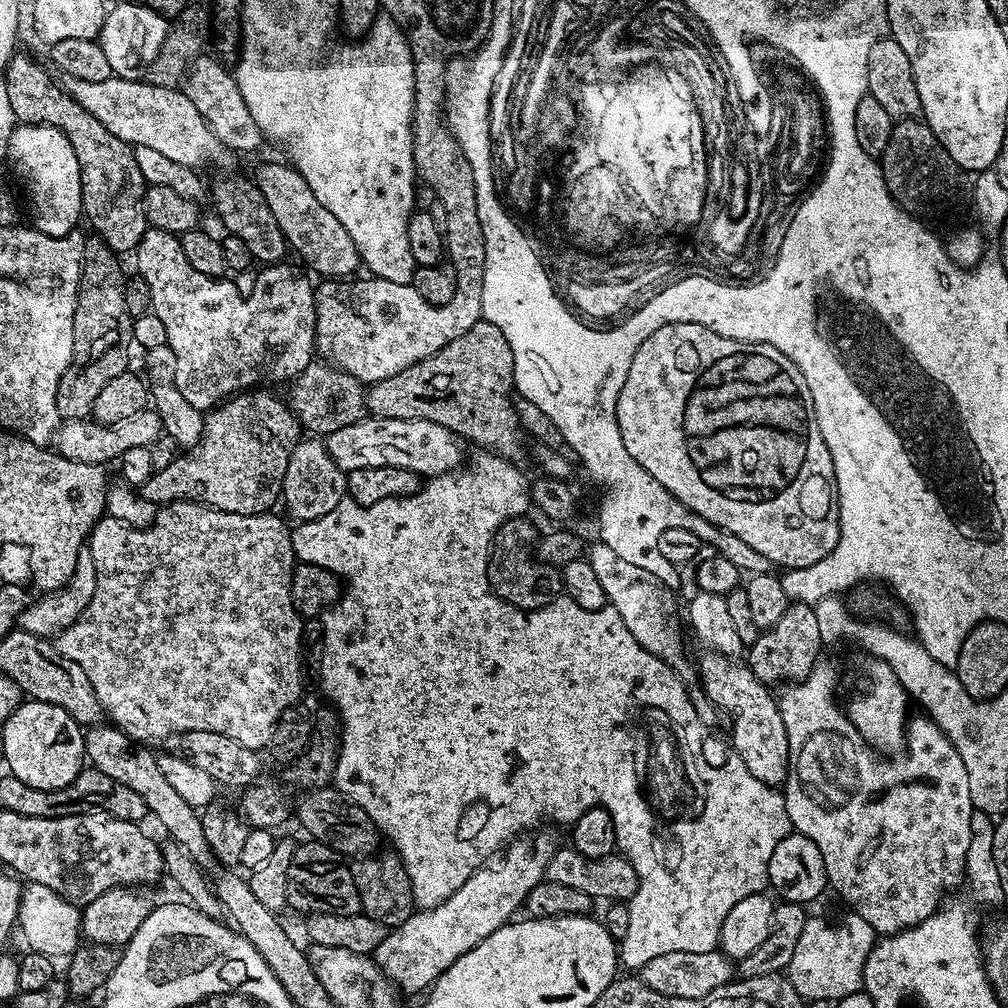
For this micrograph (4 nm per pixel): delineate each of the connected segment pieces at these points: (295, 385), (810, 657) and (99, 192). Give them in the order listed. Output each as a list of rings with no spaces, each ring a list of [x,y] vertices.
[[[323,362],[309,364],[288,386],[286,393],[288,407],[296,413],[296,421],[300,423],[305,433],[327,438],[334,430],[342,430],[342,426],[350,426],[365,419],[365,385],[361,384],[358,378],[346,374],[340,368],[332,367],[331,364]]]
[[[799,602],[789,603],[786,614],[767,630],[747,649],[748,669],[769,686],[787,685],[789,682],[805,680],[812,673],[812,667],[821,659],[822,641],[818,634],[818,618],[813,605]]]
[[[13,55],[11,62],[2,73],[2,83],[6,86],[6,94],[10,94],[10,110],[14,110],[17,121],[21,124],[45,124],[57,127],[70,140],[74,148],[75,157],[81,166],[83,219],[92,223],[92,228],[99,239],[110,246],[110,250],[117,254],[131,253],[140,244],[140,239],[148,231],[150,225],[144,216],[145,182],[142,170],[138,170],[138,162],[133,145],[122,142],[122,138],[114,138],[94,114],[82,110],[70,94],[66,94],[59,83],[42,68],[39,68],[28,56]]]

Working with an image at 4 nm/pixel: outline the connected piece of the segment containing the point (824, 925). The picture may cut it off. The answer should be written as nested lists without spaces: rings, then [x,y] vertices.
[[[849,911],[847,915],[837,924],[813,915],[802,929],[794,958],[790,958],[786,969],[788,981],[792,983],[801,1000],[835,1002],[847,996],[855,996],[861,991],[866,958],[871,954],[878,934],[870,926],[870,922],[866,922],[866,918],[853,911]]]

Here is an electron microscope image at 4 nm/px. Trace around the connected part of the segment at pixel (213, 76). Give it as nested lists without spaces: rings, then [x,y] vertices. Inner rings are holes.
[[[201,54],[192,61],[183,81],[182,90],[186,98],[190,98],[194,110],[202,114],[210,130],[214,130],[214,134],[223,142],[225,148],[233,153],[252,152],[262,143],[258,124],[254,122],[254,118],[250,118],[250,110],[246,110],[246,102],[242,99],[242,90],[238,90],[235,75],[229,69],[227,72],[215,55],[207,56]]]

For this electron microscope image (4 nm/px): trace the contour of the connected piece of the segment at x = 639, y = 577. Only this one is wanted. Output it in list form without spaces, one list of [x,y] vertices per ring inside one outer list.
[[[599,542],[593,543],[592,549],[587,549],[586,559],[589,566],[594,570],[594,575],[598,577],[598,582],[602,585],[602,590],[606,590],[608,604],[626,622],[626,630],[634,634],[634,638],[650,654],[669,664],[672,671],[681,678],[688,678],[693,675],[694,668],[688,665],[688,660],[684,657],[684,636],[680,633],[682,620],[676,617],[676,595],[671,588],[667,588],[654,574],[649,574],[647,570],[641,570],[639,566],[633,566],[630,562],[625,562],[610,550],[610,546]]]

